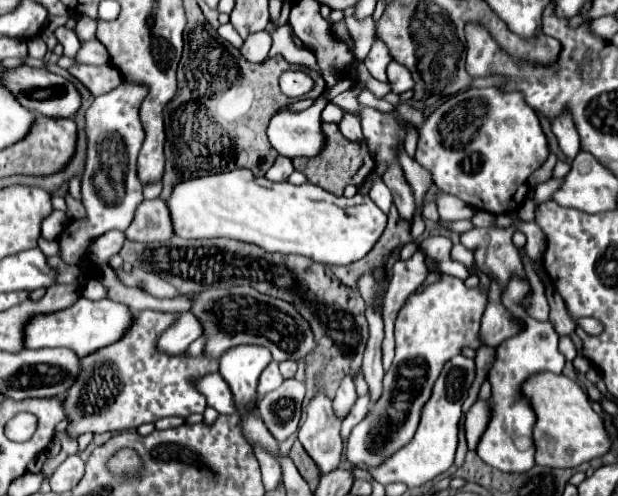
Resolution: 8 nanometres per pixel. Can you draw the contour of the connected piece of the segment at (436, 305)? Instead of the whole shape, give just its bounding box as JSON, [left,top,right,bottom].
[345,275,487,467]

